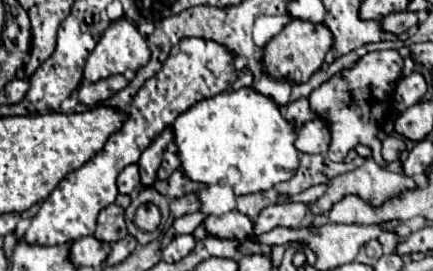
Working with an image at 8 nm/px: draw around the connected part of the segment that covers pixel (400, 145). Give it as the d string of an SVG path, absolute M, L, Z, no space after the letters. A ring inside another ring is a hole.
M386 135L384 141L382 141L382 155L384 159L390 163L390 161L398 161L400 153L406 149L406 143L402 137L398 135Z

